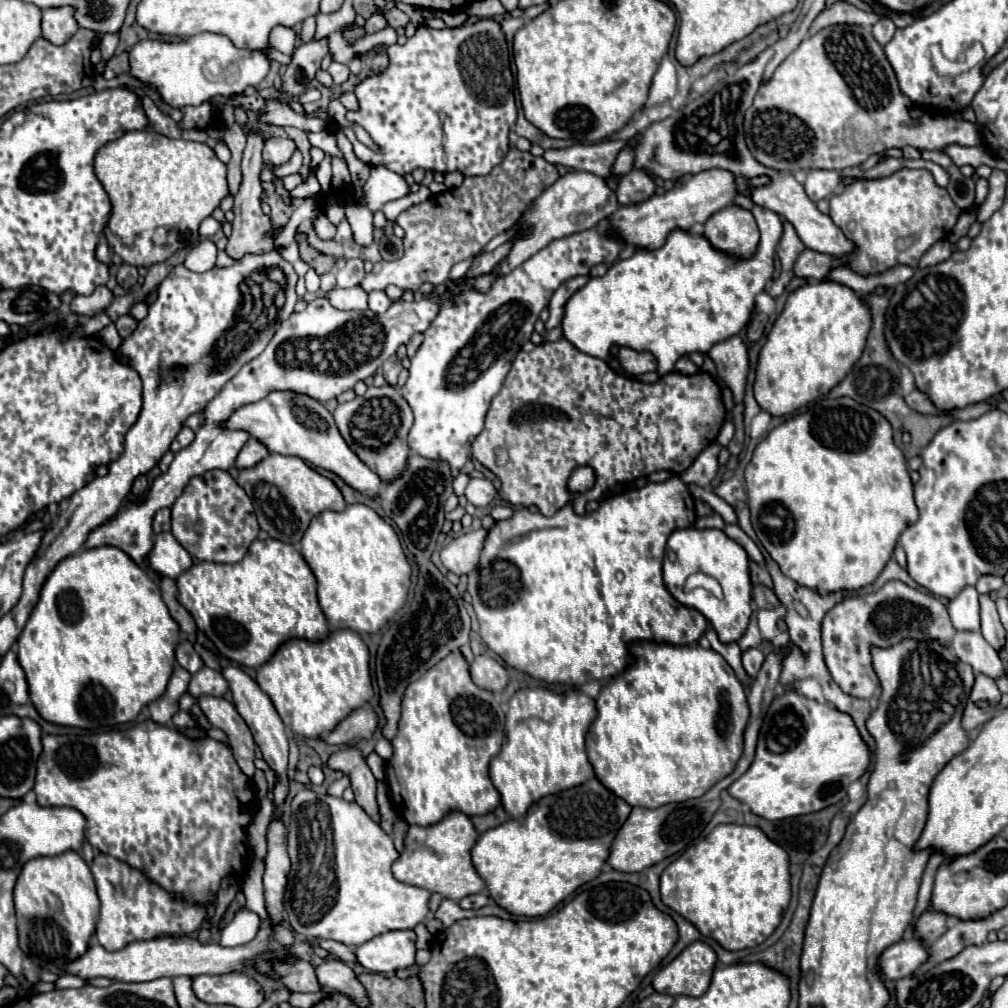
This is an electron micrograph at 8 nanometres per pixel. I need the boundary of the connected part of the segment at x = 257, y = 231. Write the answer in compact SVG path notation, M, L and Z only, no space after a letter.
M252 132L248 136L248 144L244 150L244 158L242 158L242 186L240 192L236 194L236 202L234 202L234 220L232 220L232 236L228 240L226 246L226 254L234 260L242 260L242 256L246 254L262 254L262 252L270 252L274 250L274 240L272 240L272 218L268 214L262 212L262 186L260 186L260 170L262 170L262 136L260 132Z

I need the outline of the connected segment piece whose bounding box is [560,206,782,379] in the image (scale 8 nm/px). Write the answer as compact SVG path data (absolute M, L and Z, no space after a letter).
M754 206L750 212L758 218L758 228L762 232L762 244L758 244L754 258L742 262L722 258L722 252L714 252L704 236L692 236L684 230L674 230L662 248L650 252L636 250L630 258L614 262L604 276L592 278L586 286L576 290L564 306L564 316L560 324L562 336L570 344L574 344L576 350L596 356L604 362L610 360L610 350L614 346L632 348L636 352L652 352L658 360L660 377L674 370L678 358L700 352L704 356L702 371L716 379L716 367L707 353L714 344L738 334L748 324L756 294L762 292L772 278L774 248L782 234L782 222L776 212L762 206Z

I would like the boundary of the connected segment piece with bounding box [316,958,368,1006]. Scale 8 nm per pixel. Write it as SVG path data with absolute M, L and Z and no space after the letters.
M328 958L320 966L316 966L316 976L326 994L342 992L352 996L360 1006L368 1004L362 984L356 980L356 974L352 974L352 970L344 962Z

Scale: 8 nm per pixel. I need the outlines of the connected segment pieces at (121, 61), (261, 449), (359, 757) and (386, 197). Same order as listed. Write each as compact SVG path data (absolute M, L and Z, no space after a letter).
M124 52L119 56L113 56L107 62L106 70L103 76L106 79L111 79L120 73L128 72L129 68L129 54Z
M250 438L250 440L246 442L246 446L240 450L238 458L236 458L236 468L238 468L238 470L240 470L240 468L250 468L250 466L258 464L260 460L264 460L268 454L270 454L270 450L268 450L260 440Z
M346 746L328 756L326 766L330 770L338 770L350 778L352 790L356 794L356 802L378 822L378 804L376 804L376 778L372 776L364 754L354 746Z
M374 166L370 178L364 184L364 196L361 204L370 210L380 210L386 202L398 200L410 192L410 186L402 176L390 172L386 166Z

